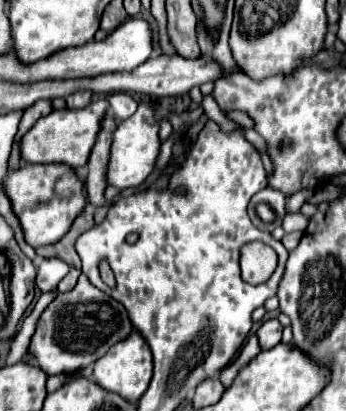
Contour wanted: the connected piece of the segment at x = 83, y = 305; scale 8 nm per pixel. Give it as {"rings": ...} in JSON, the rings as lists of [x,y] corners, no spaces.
{"rings":[[[82,273],[72,291],[58,293],[58,297],[44,309],[36,323],[28,351],[38,367],[42,367],[48,375],[74,373],[100,359],[110,345],[122,341],[132,329],[134,327],[126,309],[110,295],[96,289]]]}

